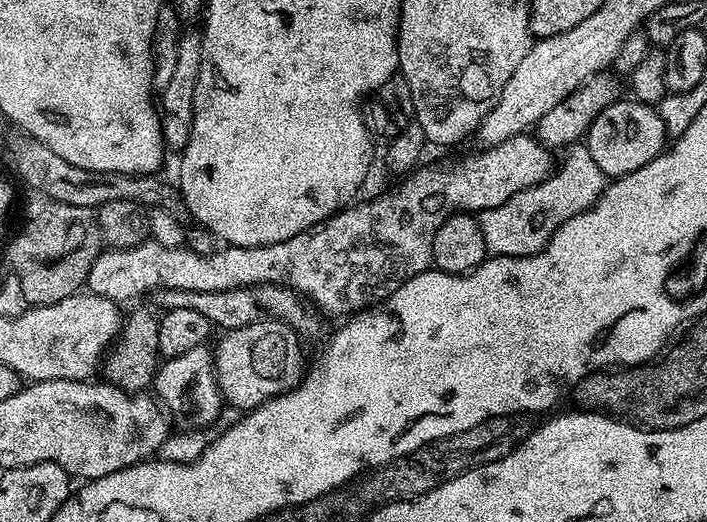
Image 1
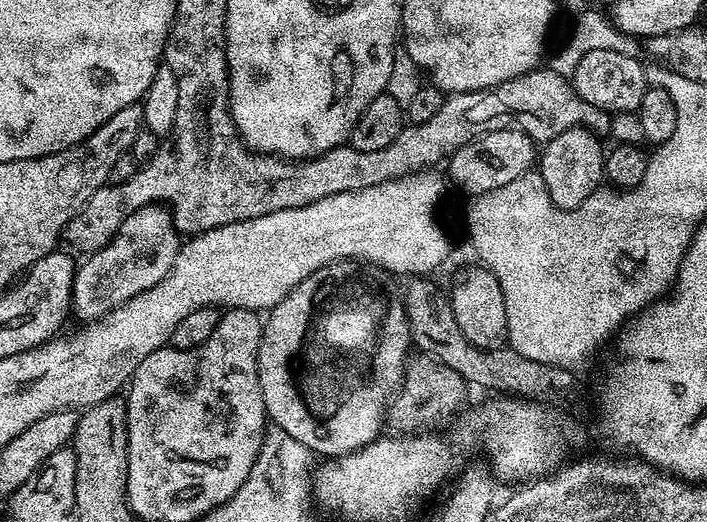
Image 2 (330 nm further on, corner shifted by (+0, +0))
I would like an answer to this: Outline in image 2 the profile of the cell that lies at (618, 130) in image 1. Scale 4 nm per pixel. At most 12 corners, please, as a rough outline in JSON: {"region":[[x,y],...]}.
{"region":[[568,128],[543,145],[540,183],[553,208],[601,187],[606,148]]}

